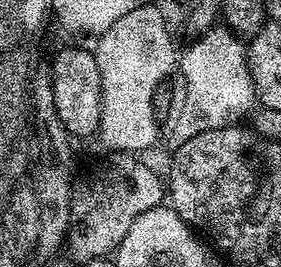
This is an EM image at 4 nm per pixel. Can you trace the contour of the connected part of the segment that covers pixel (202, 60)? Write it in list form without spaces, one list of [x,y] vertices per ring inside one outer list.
[[[214,27],[206,33],[196,36],[194,40],[195,42],[184,53],[183,50],[181,53],[183,89],[187,94],[183,97],[183,110],[180,111],[179,118],[175,121],[175,130],[171,133],[170,144],[172,146],[193,139],[193,135],[206,129],[222,130],[231,123],[229,122],[231,117],[237,116],[238,113],[249,112],[248,114],[250,114],[252,112],[251,101],[253,105],[256,100],[255,91],[251,84],[251,72],[247,69],[247,51],[244,42],[236,34],[226,27]]]

